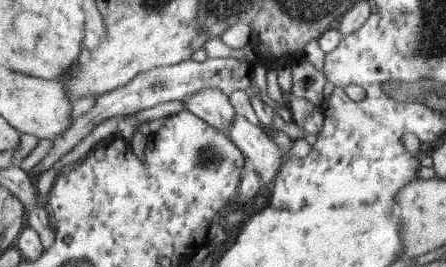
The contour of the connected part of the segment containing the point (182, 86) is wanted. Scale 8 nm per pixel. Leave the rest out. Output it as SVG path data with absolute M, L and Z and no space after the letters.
M235 57L208 58L203 62L187 59L171 66L159 66L143 72L133 79L133 81L129 81L125 86L97 96L94 107L73 121L63 134L57 136L51 151L47 153L37 166L28 171L29 176L36 182L37 178L45 170L49 170L57 160L85 138L95 126L109 118L132 115L151 108L156 104L162 106L162 104L166 104L169 101L183 102L185 98L190 97L194 92L209 87L217 87L227 96L235 91L245 91L254 82L251 73L252 66L253 63L250 61L240 61Z

